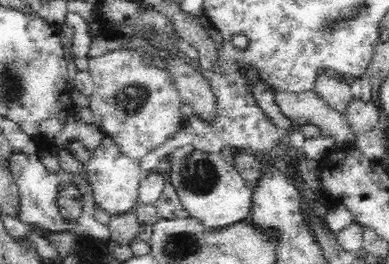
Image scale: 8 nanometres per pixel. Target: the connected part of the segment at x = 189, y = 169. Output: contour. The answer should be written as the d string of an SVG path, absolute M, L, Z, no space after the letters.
M195 149L172 164L170 179L189 216L207 228L233 226L251 212L251 186L223 155Z

